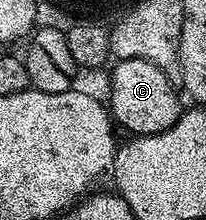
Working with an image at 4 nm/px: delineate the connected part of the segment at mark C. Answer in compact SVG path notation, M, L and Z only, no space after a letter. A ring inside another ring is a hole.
M129 58L119 60L116 65L111 72L111 100L109 99L109 111L114 123L122 131L124 128L131 132L127 134L132 137L156 136L169 130L185 111L185 104L179 101L180 93L176 85L171 84L167 75L153 66L153 62Z

